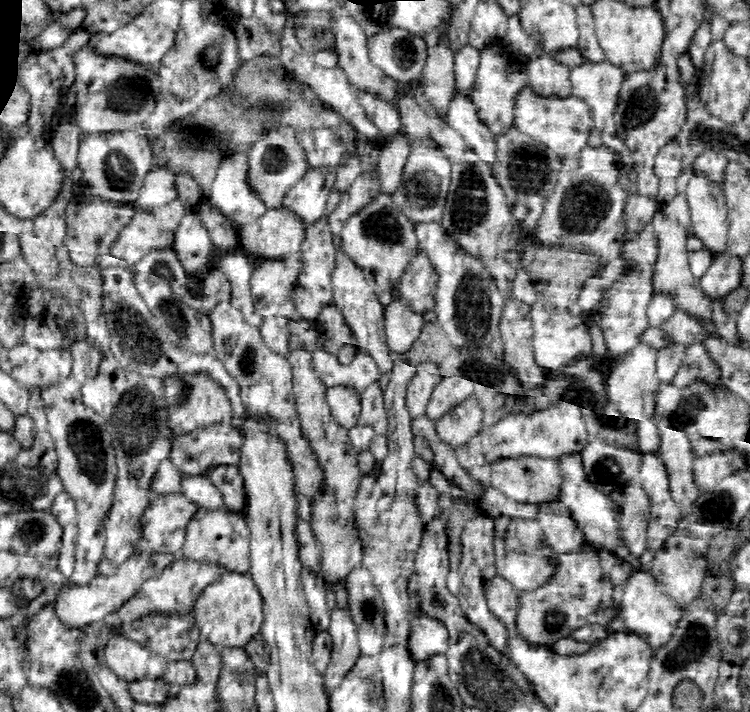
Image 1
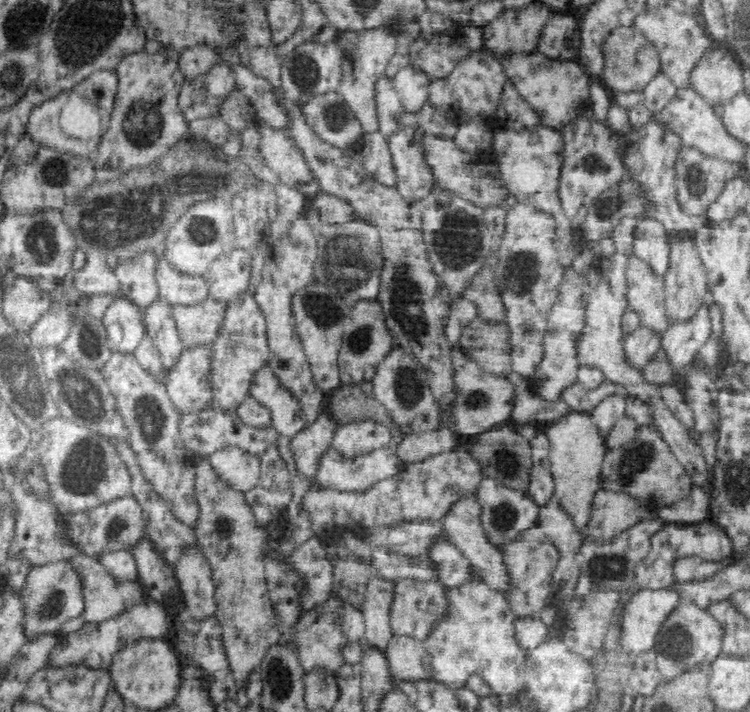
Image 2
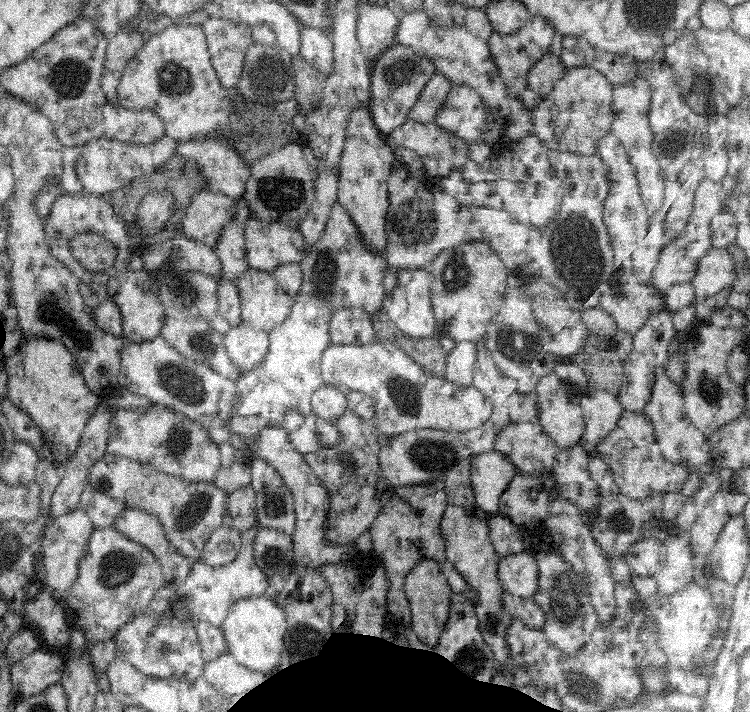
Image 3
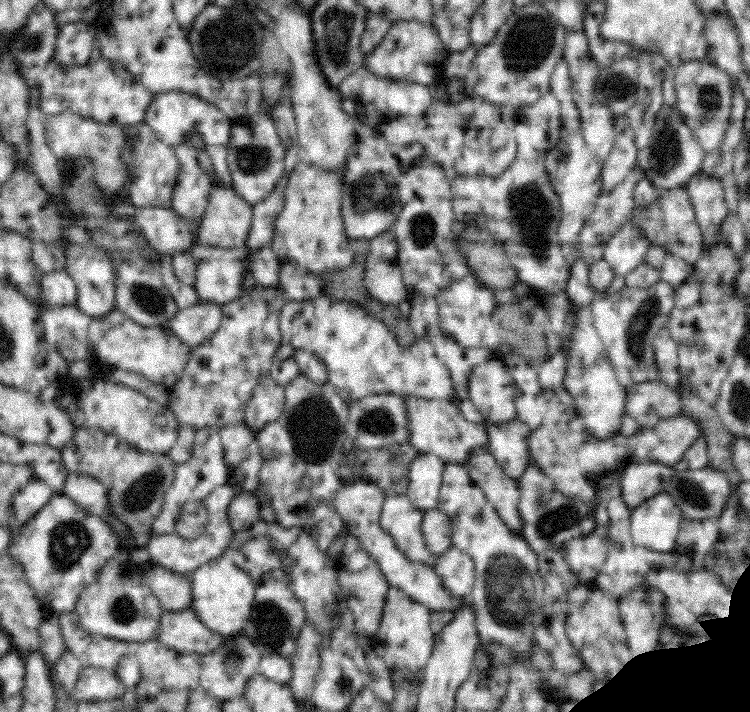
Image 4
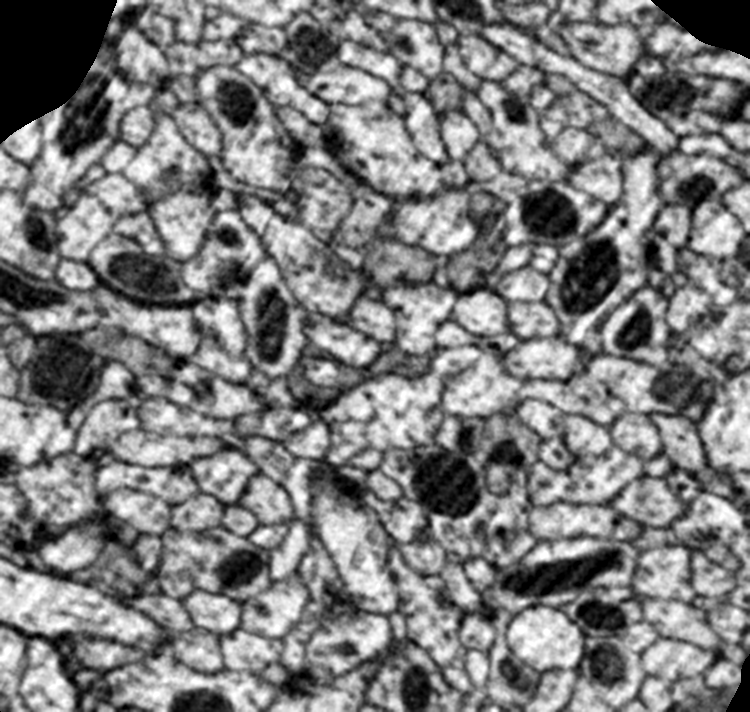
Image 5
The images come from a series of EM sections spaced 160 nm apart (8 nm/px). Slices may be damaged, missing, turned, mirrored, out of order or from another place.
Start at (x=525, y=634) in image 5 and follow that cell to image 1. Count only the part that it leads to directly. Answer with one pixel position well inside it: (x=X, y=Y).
(x=230, y=613)

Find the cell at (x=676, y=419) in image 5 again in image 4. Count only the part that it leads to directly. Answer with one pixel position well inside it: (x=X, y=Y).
(x=453, y=657)

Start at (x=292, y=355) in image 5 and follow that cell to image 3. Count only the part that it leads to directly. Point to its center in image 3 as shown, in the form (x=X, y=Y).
(x=575, y=253)

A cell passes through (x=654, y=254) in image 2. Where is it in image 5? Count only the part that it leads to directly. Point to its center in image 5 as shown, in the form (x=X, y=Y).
(x=614, y=93)

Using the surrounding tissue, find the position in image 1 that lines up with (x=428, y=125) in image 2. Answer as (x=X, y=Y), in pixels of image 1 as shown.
(x=500, y=60)

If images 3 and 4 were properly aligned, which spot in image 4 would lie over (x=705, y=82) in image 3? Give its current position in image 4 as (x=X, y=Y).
(x=650, y=26)

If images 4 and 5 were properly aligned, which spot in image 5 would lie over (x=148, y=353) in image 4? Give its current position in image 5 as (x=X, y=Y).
(x=295, y=592)

